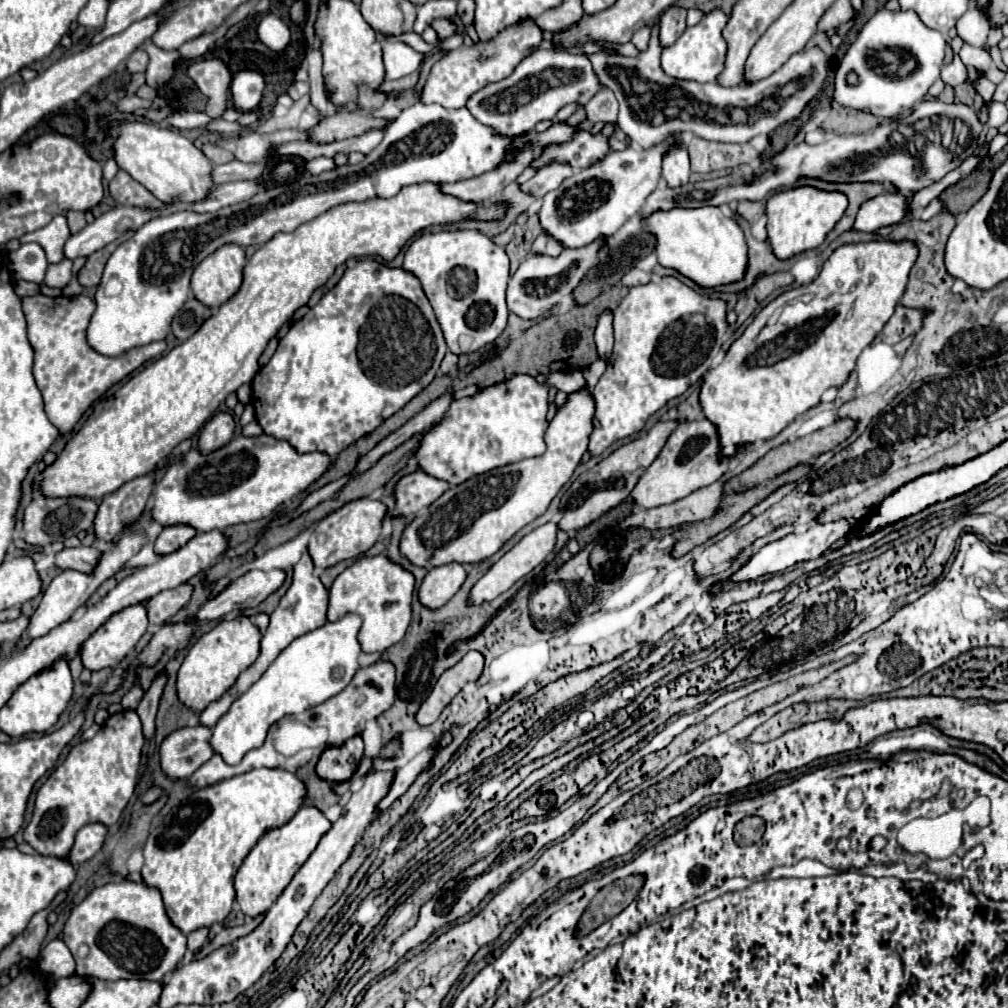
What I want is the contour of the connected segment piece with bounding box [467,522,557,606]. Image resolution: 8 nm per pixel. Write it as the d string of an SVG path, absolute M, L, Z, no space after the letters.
M553 522L549 524L543 524L539 528L535 528L531 534L523 536L509 552L505 552L489 570L485 576L479 578L479 582L471 588L469 592L469 598L467 598L467 604L469 606L479 606L483 602L489 602L489 600L495 600L499 594L507 592L519 578L523 578L525 574L529 574L555 546L555 538L557 538L557 526Z

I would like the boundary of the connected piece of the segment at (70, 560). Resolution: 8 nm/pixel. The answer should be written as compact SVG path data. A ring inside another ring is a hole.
M95 546L65 548L55 558L55 562L61 570L79 570L83 574L93 574L99 560L101 560L101 550Z

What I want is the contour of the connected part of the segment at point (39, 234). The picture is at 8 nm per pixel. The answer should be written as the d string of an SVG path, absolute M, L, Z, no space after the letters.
M59 214L47 226L43 226L35 232L23 234L21 240L39 240L39 244L45 250L48 262L59 263L64 259L63 247L69 240L69 236L71 236L71 232L67 226L67 218L63 214Z

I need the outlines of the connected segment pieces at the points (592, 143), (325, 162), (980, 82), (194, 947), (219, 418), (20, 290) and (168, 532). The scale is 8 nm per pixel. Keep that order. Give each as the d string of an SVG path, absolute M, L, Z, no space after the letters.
M607 122L597 134L589 130L579 130L567 142L547 144L541 150L541 156L531 162L531 168L541 170L543 166L549 166L553 162L569 164L575 170L589 168L611 152L609 138L613 136L613 132L615 132L615 122Z
M315 158L315 160L303 164L303 172L307 172L307 174L321 174L331 168L335 168L333 158Z
M979 74L979 78L975 80L975 88L983 96L983 100L989 100L993 96L993 92L995 92L995 84L985 74Z
M203 928L203 930L195 930L195 932L187 934L187 948L189 948L191 952L197 952L197 950L203 946L203 942L205 942L207 934L209 934L209 928Z
M217 412L199 434L199 450L207 454L207 450L217 450L219 446L225 446L235 432L235 420L229 412Z
M27 280L15 282L15 292L17 292L21 298L35 294L35 290L39 290L39 284L35 284L35 282L27 282Z
M167 526L163 528L163 532L157 536L157 542L155 542L155 552L159 556L165 556L165 554L171 554L179 548L183 548L197 532L191 528L191 526Z

